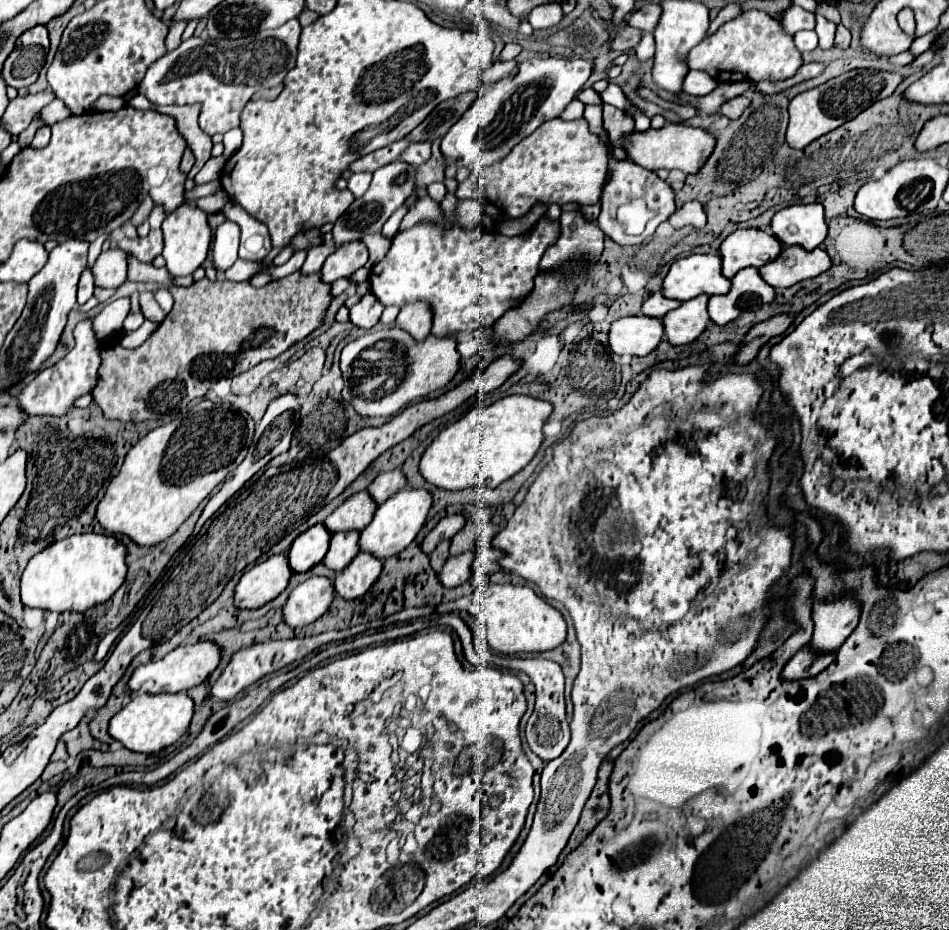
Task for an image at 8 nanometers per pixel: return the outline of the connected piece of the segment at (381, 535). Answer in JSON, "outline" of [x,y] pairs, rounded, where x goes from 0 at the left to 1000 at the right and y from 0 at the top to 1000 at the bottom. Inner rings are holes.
{"outline":[[[442,525],[420,527],[397,546],[393,559],[385,566],[385,570],[380,570],[380,576],[378,576],[380,594],[389,594],[399,602],[406,602],[410,598],[425,594],[448,566],[454,544],[456,544],[456,531],[452,527],[442,527]]]}

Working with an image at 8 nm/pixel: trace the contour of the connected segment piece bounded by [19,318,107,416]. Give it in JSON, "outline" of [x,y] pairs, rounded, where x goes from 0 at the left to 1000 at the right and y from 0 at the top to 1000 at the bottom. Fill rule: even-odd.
{"outline":[[[90,342],[79,351],[79,372],[77,376],[62,387],[58,394],[43,398],[39,406],[26,415],[26,419],[20,426],[20,434],[26,441],[28,447],[35,445],[56,445],[56,447],[66,447],[71,445],[77,437],[79,430],[96,424],[104,411],[104,394],[106,394],[106,376],[111,376],[111,368],[102,363],[98,355],[98,342]]]}

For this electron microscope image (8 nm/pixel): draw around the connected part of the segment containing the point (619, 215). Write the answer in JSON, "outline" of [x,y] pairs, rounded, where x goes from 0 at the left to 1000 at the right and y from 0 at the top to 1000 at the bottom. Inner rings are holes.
{"outline":[[[619,114],[614,127],[621,131],[621,138],[629,144],[633,144],[633,151],[642,159],[642,191],[635,200],[635,211],[633,211],[633,230],[629,234],[631,245],[646,256],[650,262],[675,262],[686,258],[690,252],[692,243],[711,228],[711,217],[709,217],[709,204],[703,196],[699,196],[690,185],[684,185],[675,178],[671,178],[665,172],[650,172],[646,168],[646,157],[642,153],[642,144],[635,135],[635,116],[633,114]]]}

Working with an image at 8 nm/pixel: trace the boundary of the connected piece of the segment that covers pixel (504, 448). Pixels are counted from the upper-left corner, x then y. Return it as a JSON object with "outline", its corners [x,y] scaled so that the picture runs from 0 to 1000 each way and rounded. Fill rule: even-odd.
{"outline":[[[553,424],[532,426],[513,439],[501,437],[492,447],[469,460],[454,475],[442,497],[444,510],[450,518],[471,527],[488,527],[496,523],[522,525],[562,495],[574,473],[572,456],[581,443],[581,432]]]}

